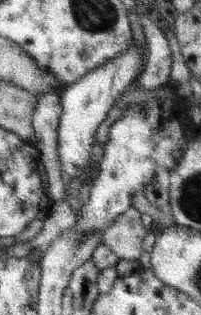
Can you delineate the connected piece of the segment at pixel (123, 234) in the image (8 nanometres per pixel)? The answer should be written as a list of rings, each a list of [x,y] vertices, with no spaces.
[[[132,205],[118,215],[102,233],[101,244],[114,252],[118,259],[143,259],[143,241],[148,231],[140,219],[141,213]]]

